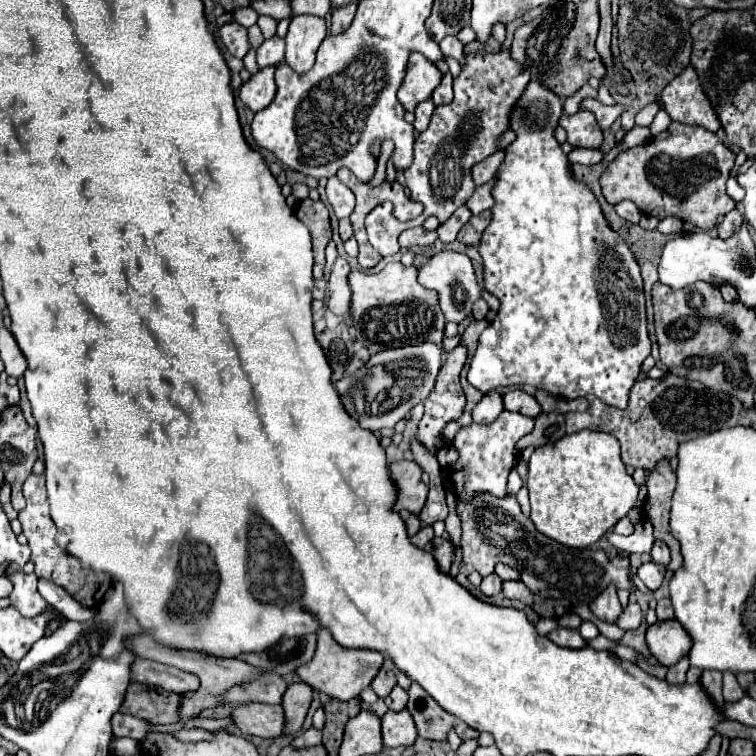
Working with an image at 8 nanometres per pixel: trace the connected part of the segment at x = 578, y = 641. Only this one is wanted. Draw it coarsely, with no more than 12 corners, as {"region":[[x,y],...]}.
{"region":[[557,627],[547,635],[555,645],[581,649],[587,641],[577,629]]}

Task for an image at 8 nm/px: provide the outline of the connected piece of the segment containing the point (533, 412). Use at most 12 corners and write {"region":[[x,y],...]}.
{"region":[[521,389],[503,395],[505,409],[525,417],[541,413],[537,399]]}

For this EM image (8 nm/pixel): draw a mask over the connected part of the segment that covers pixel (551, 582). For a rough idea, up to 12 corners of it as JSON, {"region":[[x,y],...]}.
{"region":[[515,497],[457,501],[463,563],[541,597],[625,608],[629,559],[541,535]]}

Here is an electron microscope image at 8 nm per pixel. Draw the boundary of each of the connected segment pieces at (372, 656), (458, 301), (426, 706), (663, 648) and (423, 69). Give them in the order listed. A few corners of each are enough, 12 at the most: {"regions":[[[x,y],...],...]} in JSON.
{"regions":[[[327,629],[297,675],[339,701],[383,665],[379,651],[341,647]],[[441,251],[417,281],[437,291],[445,319],[461,323],[481,297],[471,259]],[[415,681],[407,711],[423,739],[447,739],[455,717]],[[677,619],[647,629],[647,647],[669,667],[693,639]],[[411,53],[399,101],[407,111],[431,97],[441,71]]]}

